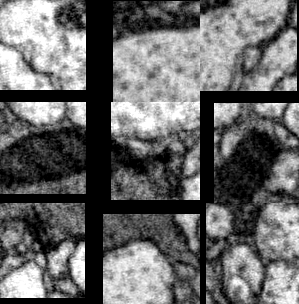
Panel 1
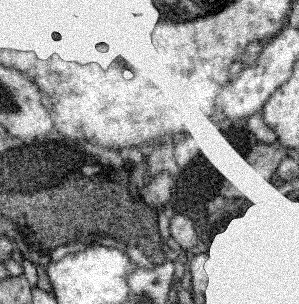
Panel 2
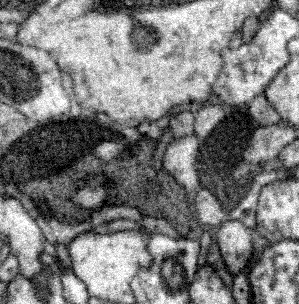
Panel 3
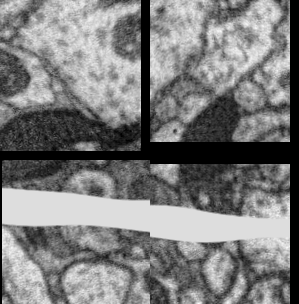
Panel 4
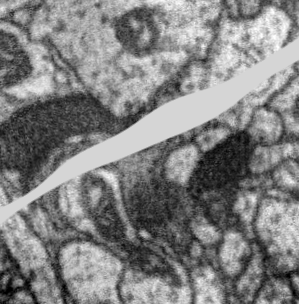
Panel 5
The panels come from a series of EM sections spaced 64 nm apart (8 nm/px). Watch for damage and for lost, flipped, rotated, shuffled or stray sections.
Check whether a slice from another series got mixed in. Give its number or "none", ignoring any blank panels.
none

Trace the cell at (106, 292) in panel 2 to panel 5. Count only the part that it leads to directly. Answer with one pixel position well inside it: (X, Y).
(91, 276)

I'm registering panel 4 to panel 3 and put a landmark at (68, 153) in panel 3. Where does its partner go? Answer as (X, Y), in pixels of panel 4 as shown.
(54, 144)

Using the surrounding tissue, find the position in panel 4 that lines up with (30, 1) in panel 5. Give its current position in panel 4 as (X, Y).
(22, 19)

